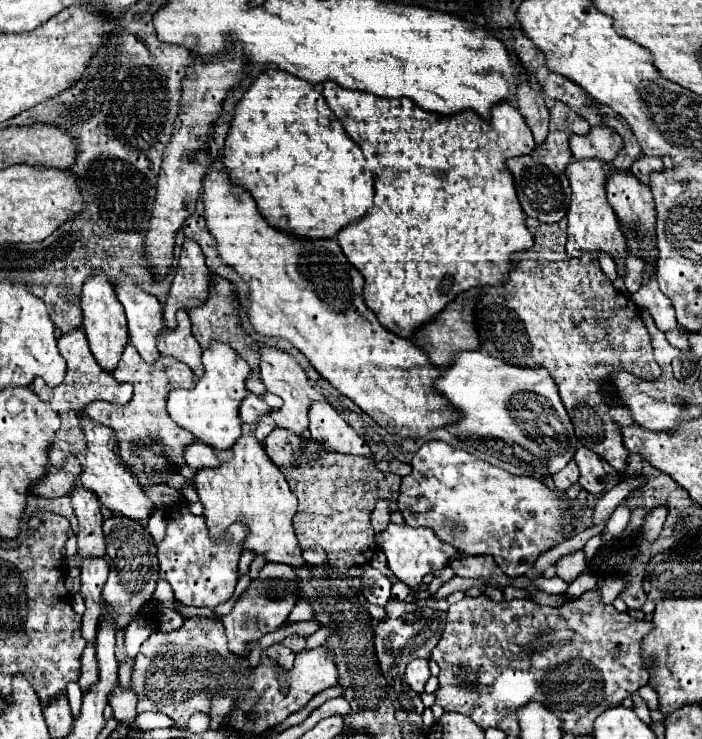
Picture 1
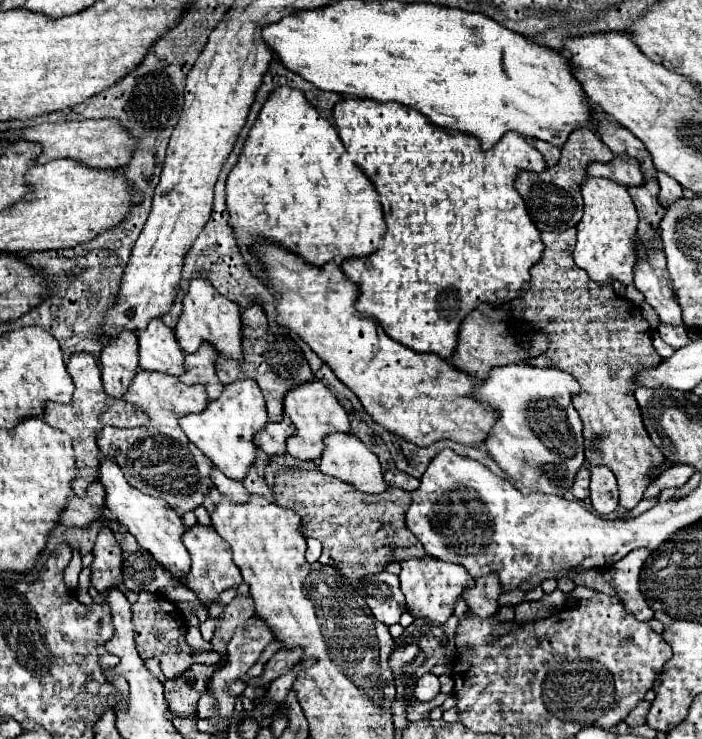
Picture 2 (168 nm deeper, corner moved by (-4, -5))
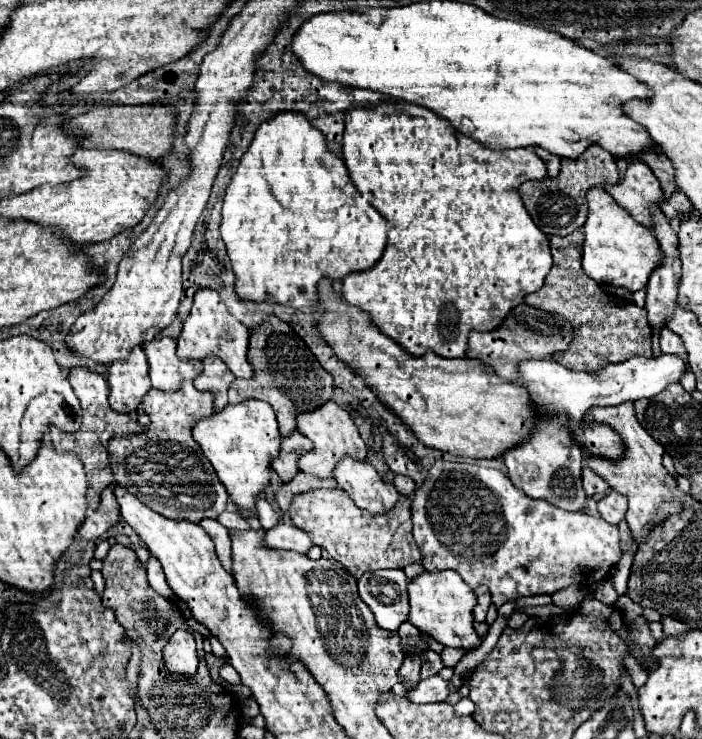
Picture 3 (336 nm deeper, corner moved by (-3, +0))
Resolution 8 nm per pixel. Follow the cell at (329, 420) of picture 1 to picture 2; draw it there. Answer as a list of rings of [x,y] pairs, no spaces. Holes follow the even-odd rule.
[[[333,432],[331,436],[323,438],[323,444],[325,444],[325,450],[323,450],[323,456],[319,458],[321,472],[335,476],[343,482],[349,482],[367,494],[377,494],[387,488],[387,484],[383,480],[383,470],[381,470],[379,458],[353,432]]]

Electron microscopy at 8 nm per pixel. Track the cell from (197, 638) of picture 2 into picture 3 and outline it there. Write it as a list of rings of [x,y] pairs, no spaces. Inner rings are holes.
[[[210,655],[210,657],[206,657],[206,663],[208,663],[208,669],[210,669],[210,673],[212,673],[212,679],[214,679],[216,683],[222,683],[222,679],[220,679],[220,675],[218,675],[218,669],[220,669],[222,663],[228,663],[228,661],[226,661],[226,659],[220,659],[220,657],[216,657],[216,655]]]

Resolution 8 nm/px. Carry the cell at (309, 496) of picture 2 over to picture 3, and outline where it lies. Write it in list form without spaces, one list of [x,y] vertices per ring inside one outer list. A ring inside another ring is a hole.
[[[340,489],[308,491],[294,497],[290,507],[292,523],[306,531],[314,545],[326,549],[350,575],[360,579],[366,571],[404,569],[410,563],[420,563],[422,555],[412,537],[410,499],[400,497],[396,507],[384,515],[370,515],[354,507],[354,501]]]

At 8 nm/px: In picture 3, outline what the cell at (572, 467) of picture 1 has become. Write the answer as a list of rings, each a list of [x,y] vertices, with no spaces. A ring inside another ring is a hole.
[[[584,467],[584,471],[582,471],[582,483],[584,483],[584,491],[586,491],[588,497],[592,497],[596,493],[604,493],[604,491],[610,489],[606,485],[606,481],[602,481],[590,467]]]

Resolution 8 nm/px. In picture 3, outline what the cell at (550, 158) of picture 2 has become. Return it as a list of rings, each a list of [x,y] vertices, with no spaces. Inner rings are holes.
[[[534,147],[534,153],[540,155],[540,159],[544,161],[546,169],[548,169],[548,177],[556,177],[558,171],[560,171],[560,161],[562,161],[562,159],[558,159],[556,155],[550,155],[550,153],[548,153],[546,149],[542,149],[542,147]]]

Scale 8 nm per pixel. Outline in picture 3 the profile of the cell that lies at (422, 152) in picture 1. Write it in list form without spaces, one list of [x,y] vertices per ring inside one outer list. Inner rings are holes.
[[[382,103],[382,105],[376,105],[376,107],[352,109],[346,115],[346,131],[344,131],[342,153],[344,153],[344,163],[348,167],[350,179],[352,179],[354,187],[362,195],[368,197],[370,205],[374,205],[374,209],[390,223],[390,231],[388,231],[388,245],[384,249],[382,259],[370,271],[348,275],[342,283],[342,295],[344,295],[344,301],[348,305],[354,305],[354,307],[366,311],[370,315],[370,321],[380,329],[380,333],[386,333],[386,337],[396,341],[406,353],[414,355],[414,357],[420,357],[426,351],[434,351],[436,355],[448,357],[448,359],[464,357],[470,331],[498,329],[498,323],[502,323],[502,319],[506,319],[506,315],[514,307],[522,305],[524,297],[528,293],[534,293],[544,285],[544,277],[548,275],[548,271],[552,267],[548,237],[534,225],[534,221],[530,219],[530,215],[524,209],[524,203],[518,195],[518,187],[524,181],[532,181],[532,179],[542,181],[544,179],[546,165],[530,149],[506,149],[506,151],[488,149],[482,143],[462,135],[460,131],[456,131],[450,121],[434,115],[434,111],[430,111],[426,107],[410,105],[410,115],[406,111],[402,111],[400,107],[402,105],[398,105],[398,103]]]

